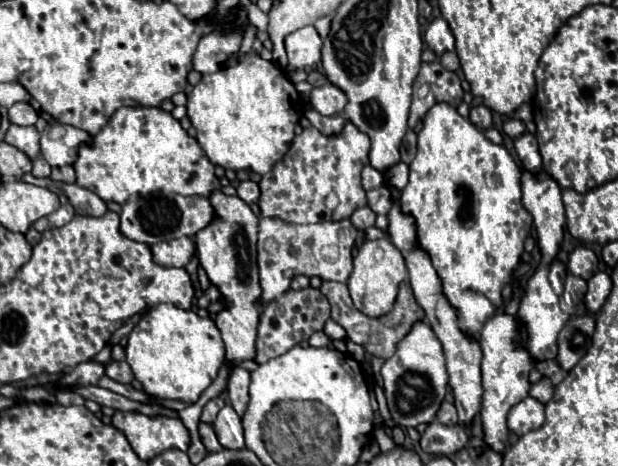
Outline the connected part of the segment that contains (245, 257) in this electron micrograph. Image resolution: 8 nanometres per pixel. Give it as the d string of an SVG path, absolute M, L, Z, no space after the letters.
M215 190L209 196L209 202L215 210L213 222L195 234L197 256L207 272L211 284L215 284L225 296L229 308L217 314L217 328L223 334L227 346L227 362L237 366L243 360L255 358L255 338L259 324L259 272L257 272L257 216L239 196L225 196L221 190Z

